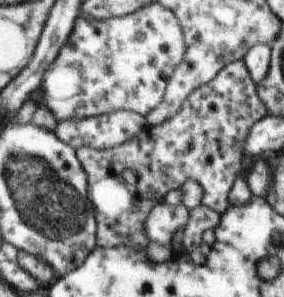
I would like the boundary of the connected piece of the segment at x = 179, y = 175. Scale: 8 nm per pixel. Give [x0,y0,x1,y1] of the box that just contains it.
[76,60,268,250]

